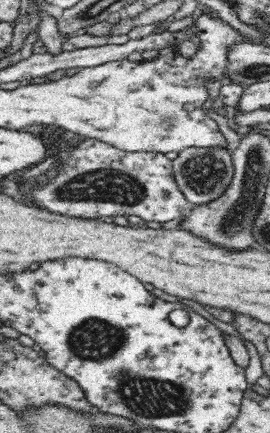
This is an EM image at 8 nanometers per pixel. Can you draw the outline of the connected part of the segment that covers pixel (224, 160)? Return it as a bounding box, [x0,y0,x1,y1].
[172,147,235,205]

